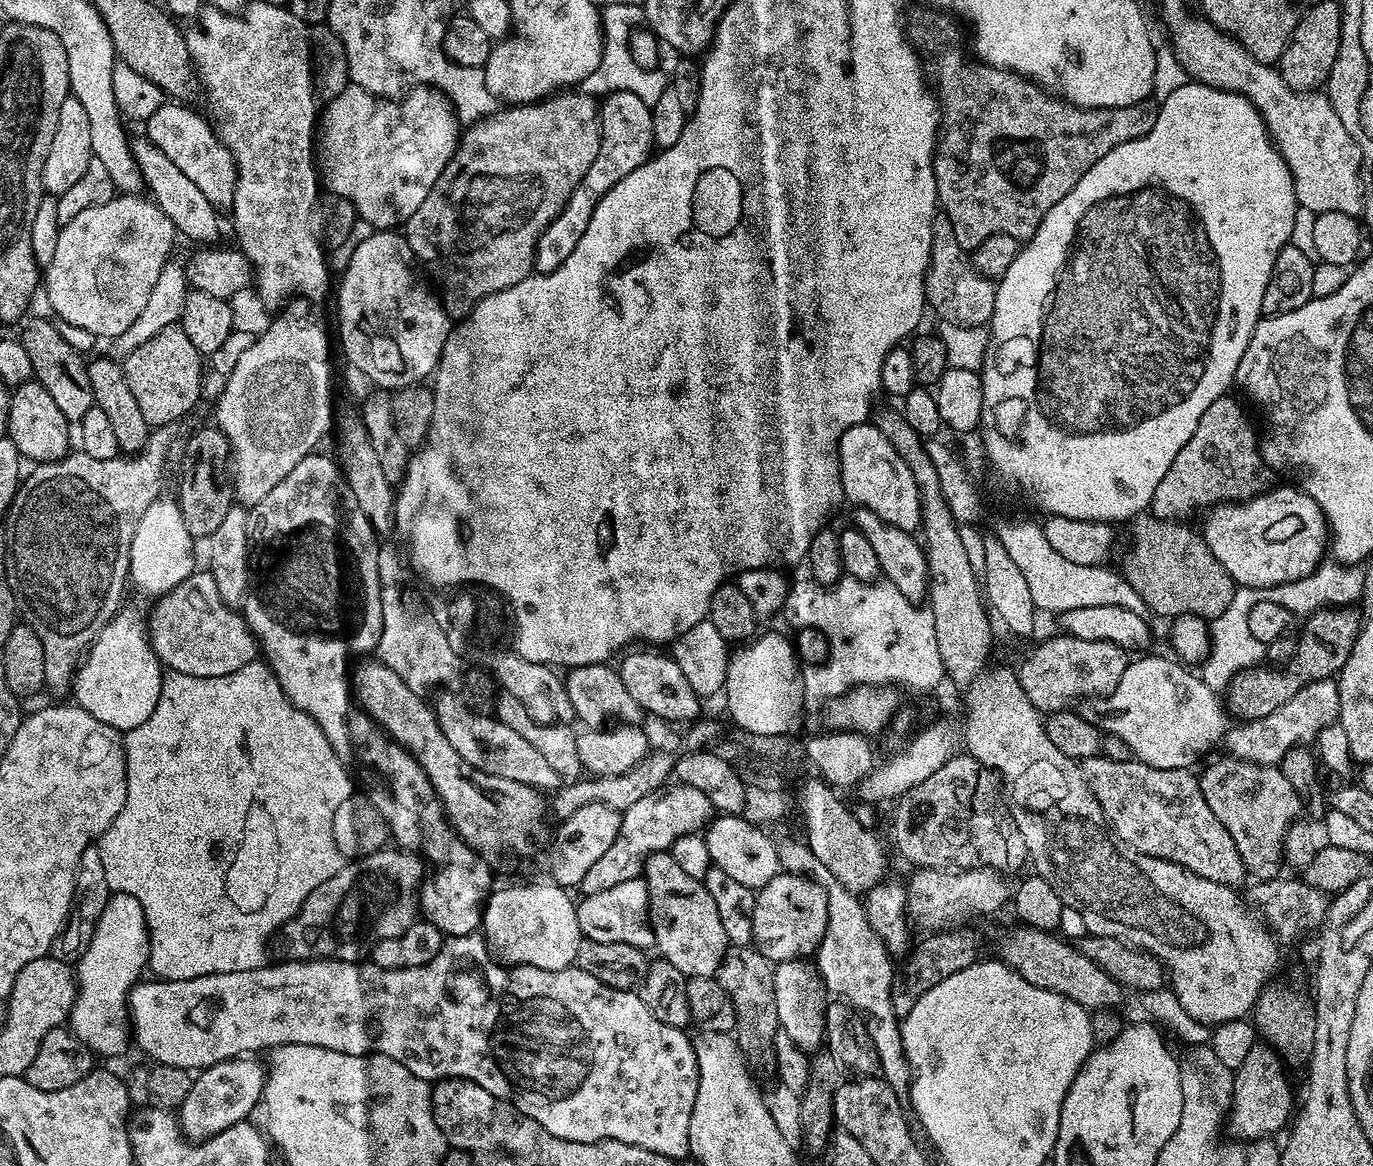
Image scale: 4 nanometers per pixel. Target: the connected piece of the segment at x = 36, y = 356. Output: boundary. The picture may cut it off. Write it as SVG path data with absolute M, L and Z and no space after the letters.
M51 319L30 320L23 325L25 328L22 342L26 346L26 352L30 354L34 378L39 384L46 386L50 398L54 398L58 410L62 410L69 422L79 422L86 410L94 407L85 357L72 349L69 342L63 340L62 334Z

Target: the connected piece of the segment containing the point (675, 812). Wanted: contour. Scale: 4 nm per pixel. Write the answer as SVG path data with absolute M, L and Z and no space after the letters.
M679 782L665 786L658 792L648 792L646 798L634 802L634 806L623 809L618 826L618 838L602 853L602 858L586 870L586 878L578 885L584 896L598 894L600 890L610 890L610 886L619 886L621 882L641 879L644 875L644 864L656 852L671 849L678 838L691 832L700 832L713 819L714 809L710 798Z

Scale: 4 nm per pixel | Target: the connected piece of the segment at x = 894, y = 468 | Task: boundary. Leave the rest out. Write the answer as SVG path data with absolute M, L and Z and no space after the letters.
M865 422L858 426L850 426L840 439L840 477L845 497L853 500L856 508L874 510L878 518L890 522L890 526L898 526L898 530L915 533L921 527L920 495L914 482L914 474L910 474L910 466L894 450L890 438L882 434L875 423Z

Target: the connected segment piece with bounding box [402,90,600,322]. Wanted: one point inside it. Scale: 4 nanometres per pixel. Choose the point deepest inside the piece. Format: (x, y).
(513, 172)

